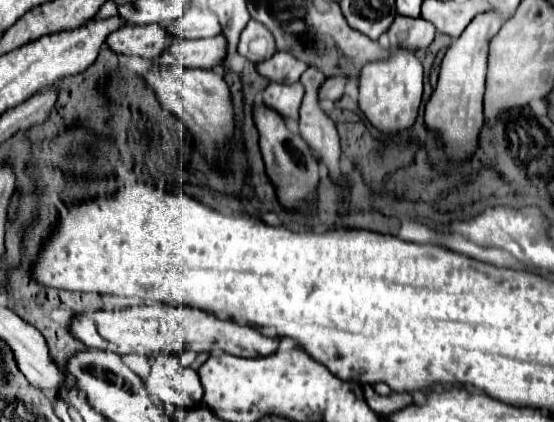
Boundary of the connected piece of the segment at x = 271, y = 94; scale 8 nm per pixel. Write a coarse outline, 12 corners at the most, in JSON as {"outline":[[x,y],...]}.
{"outline":[[271,82],[263,104],[283,118],[299,120],[303,90],[295,84]]}

